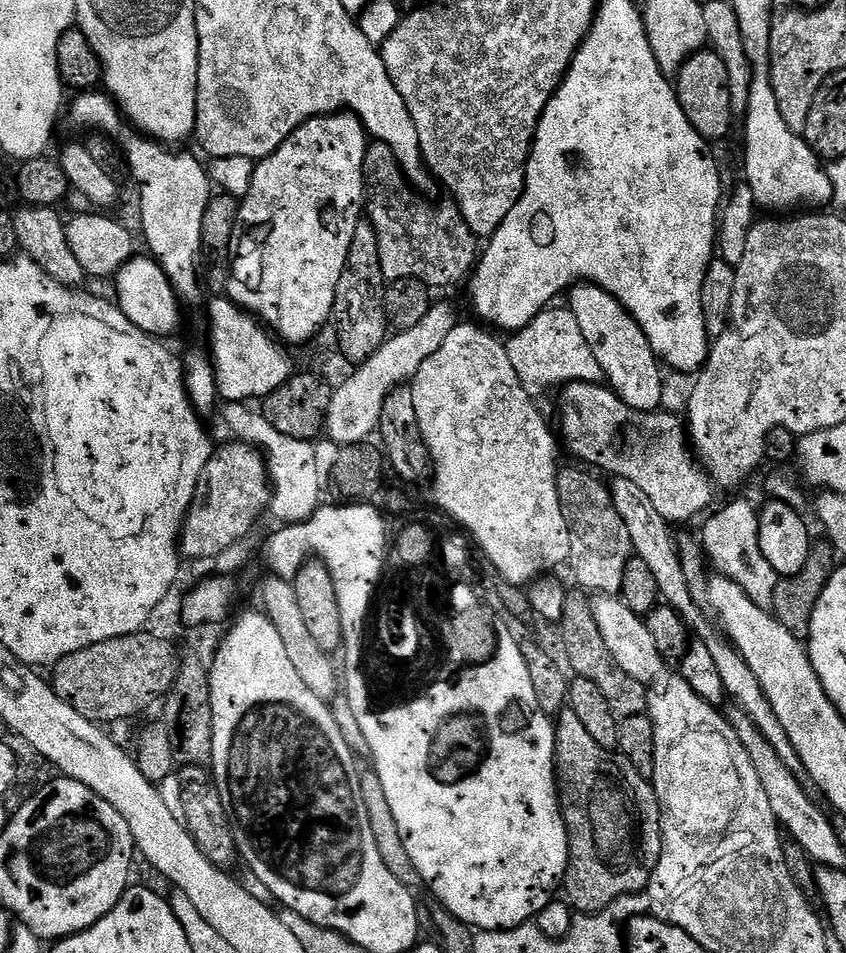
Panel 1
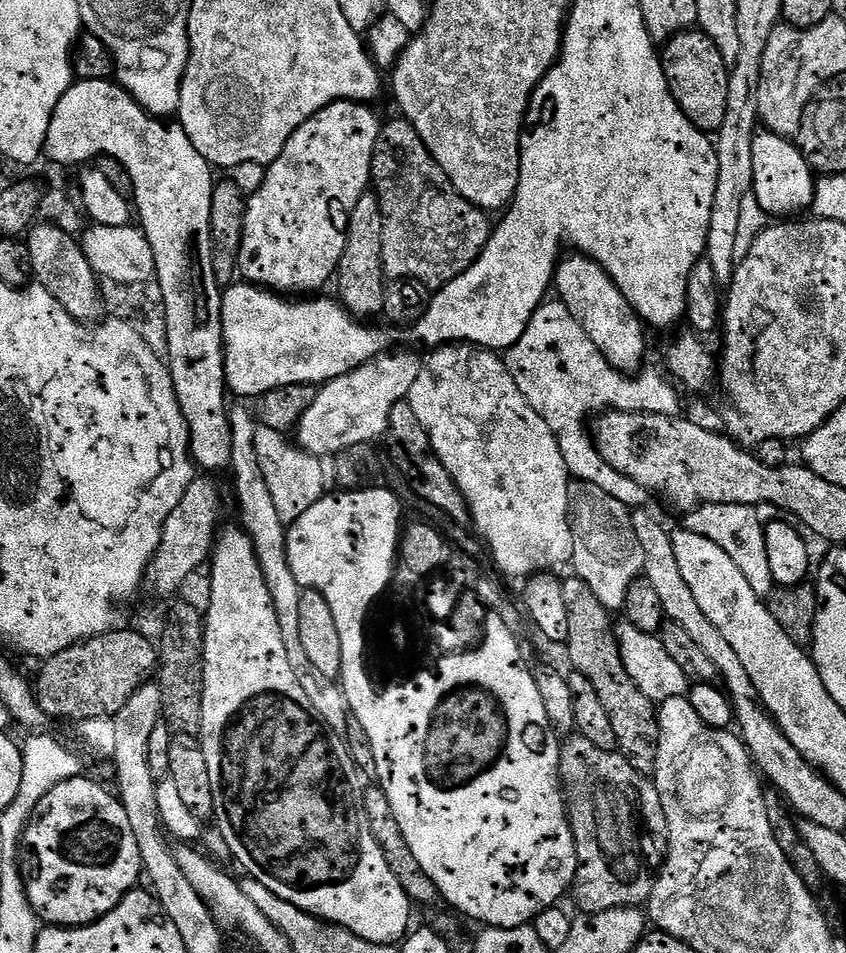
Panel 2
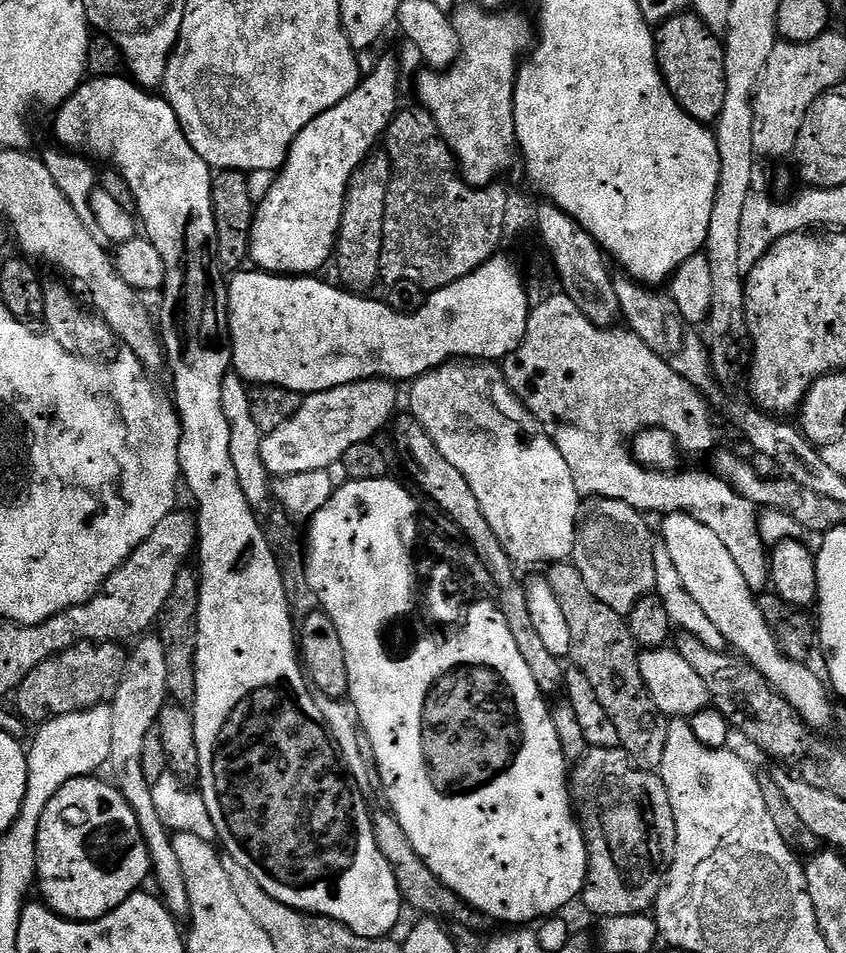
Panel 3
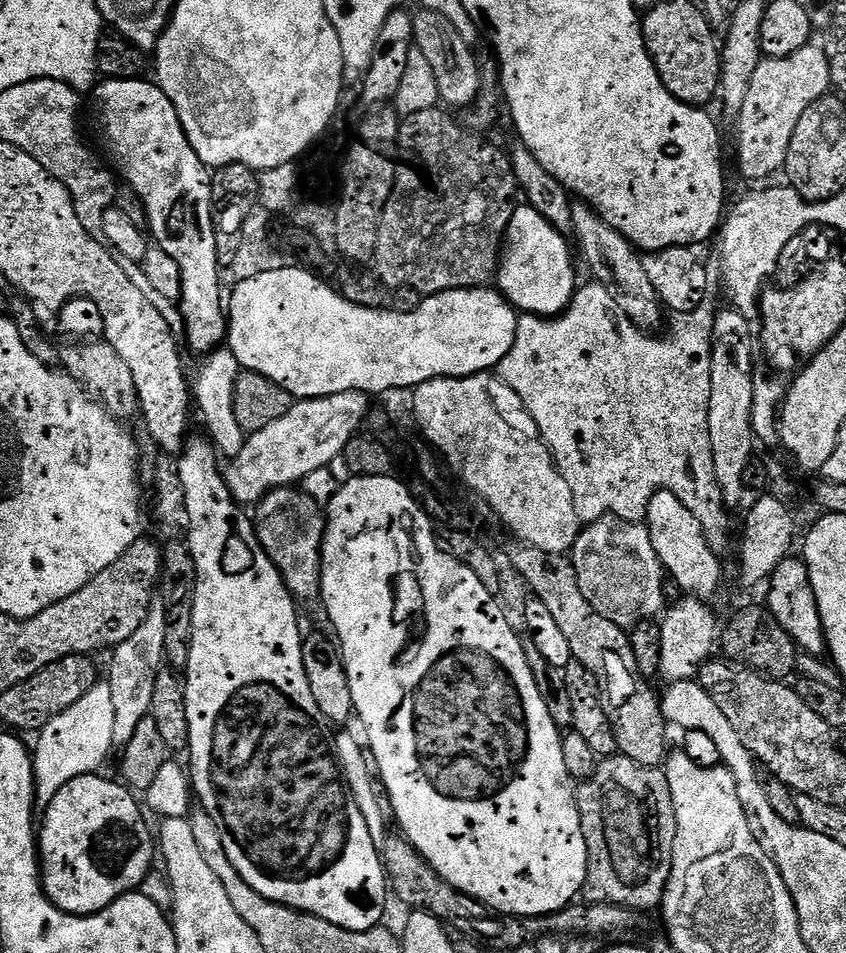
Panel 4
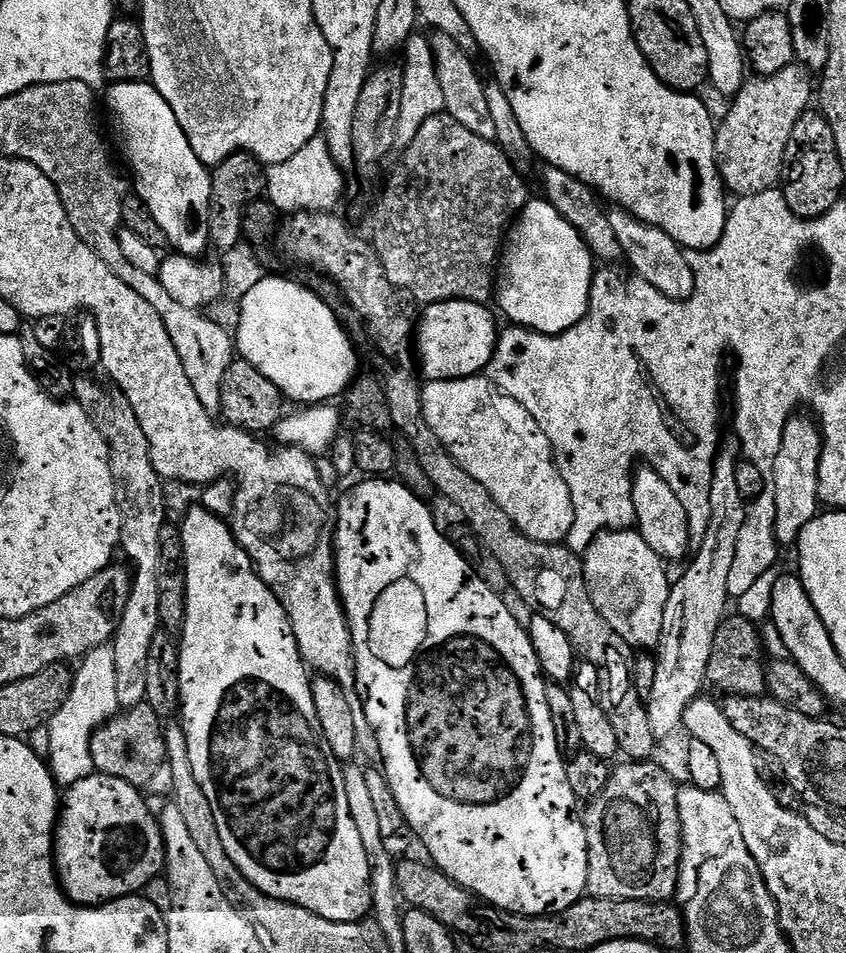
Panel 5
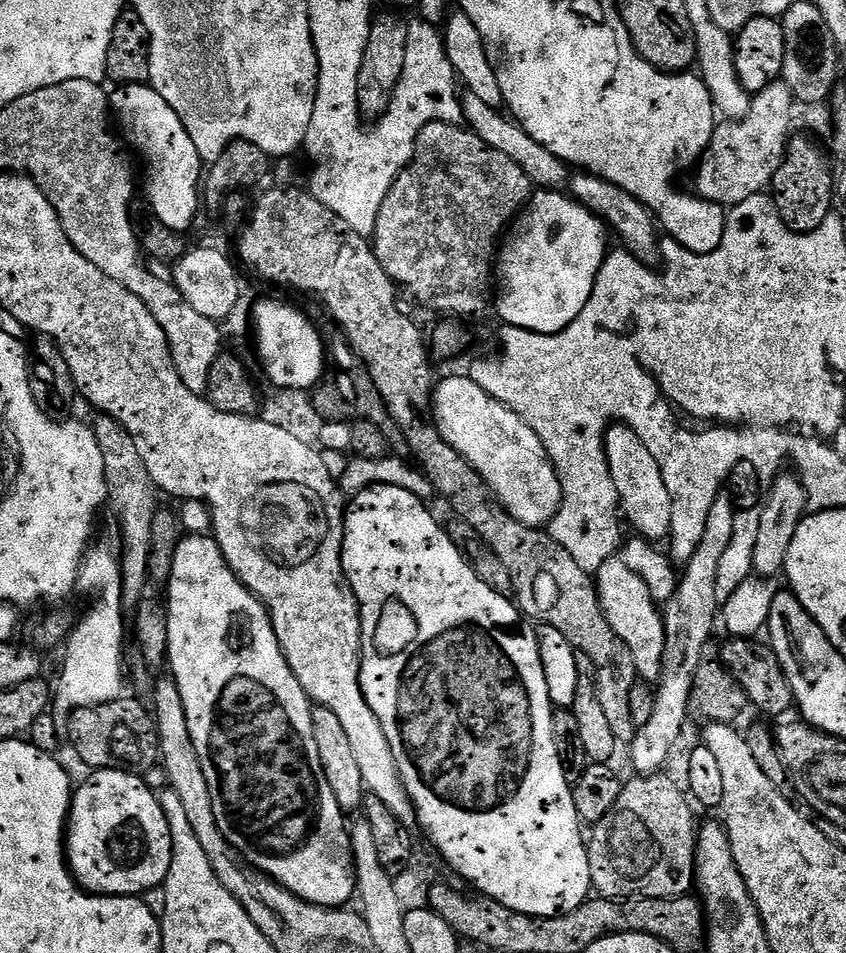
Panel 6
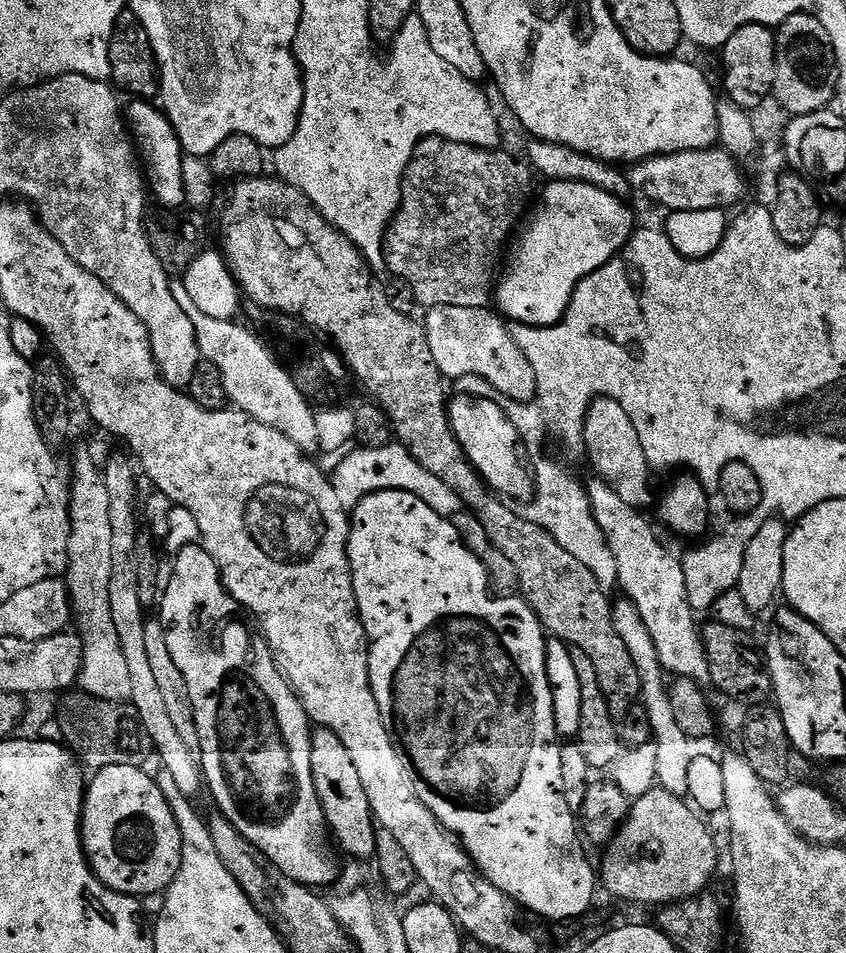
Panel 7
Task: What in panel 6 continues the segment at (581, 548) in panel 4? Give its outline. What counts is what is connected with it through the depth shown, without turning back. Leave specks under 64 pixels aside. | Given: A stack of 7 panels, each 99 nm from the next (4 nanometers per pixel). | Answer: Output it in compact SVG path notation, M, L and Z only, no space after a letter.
M609 555L605 559L602 567L594 573L594 583L600 605L606 614L606 622L610 622L614 634L618 634L618 638L622 638L622 642L626 642L626 650L630 650L630 658L634 658L637 677L645 684L655 685L662 674L662 658L666 650L666 630L658 601L650 594L650 586L646 586L646 582L619 555L612 557Z

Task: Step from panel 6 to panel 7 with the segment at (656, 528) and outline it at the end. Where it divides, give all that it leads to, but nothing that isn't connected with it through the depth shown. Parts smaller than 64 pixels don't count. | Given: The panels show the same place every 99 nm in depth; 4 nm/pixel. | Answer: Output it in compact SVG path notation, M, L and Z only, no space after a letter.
M601 396L592 401L584 419L584 446L588 452L588 460L599 479L604 480L622 502L631 508L647 509L652 500L652 492L648 489L648 472L650 465L642 450L642 442L638 438L638 430L634 430L634 422L618 402L609 396Z

